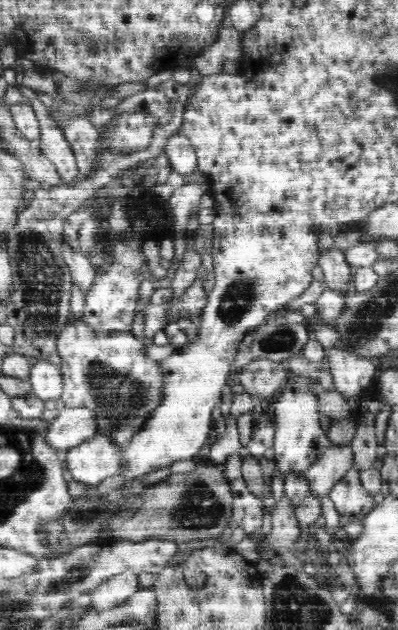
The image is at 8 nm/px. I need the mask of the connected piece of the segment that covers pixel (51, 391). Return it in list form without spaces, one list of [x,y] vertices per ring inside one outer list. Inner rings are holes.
[[[37,361],[30,368],[33,393],[41,400],[60,400],[64,389],[60,367],[49,361]]]

